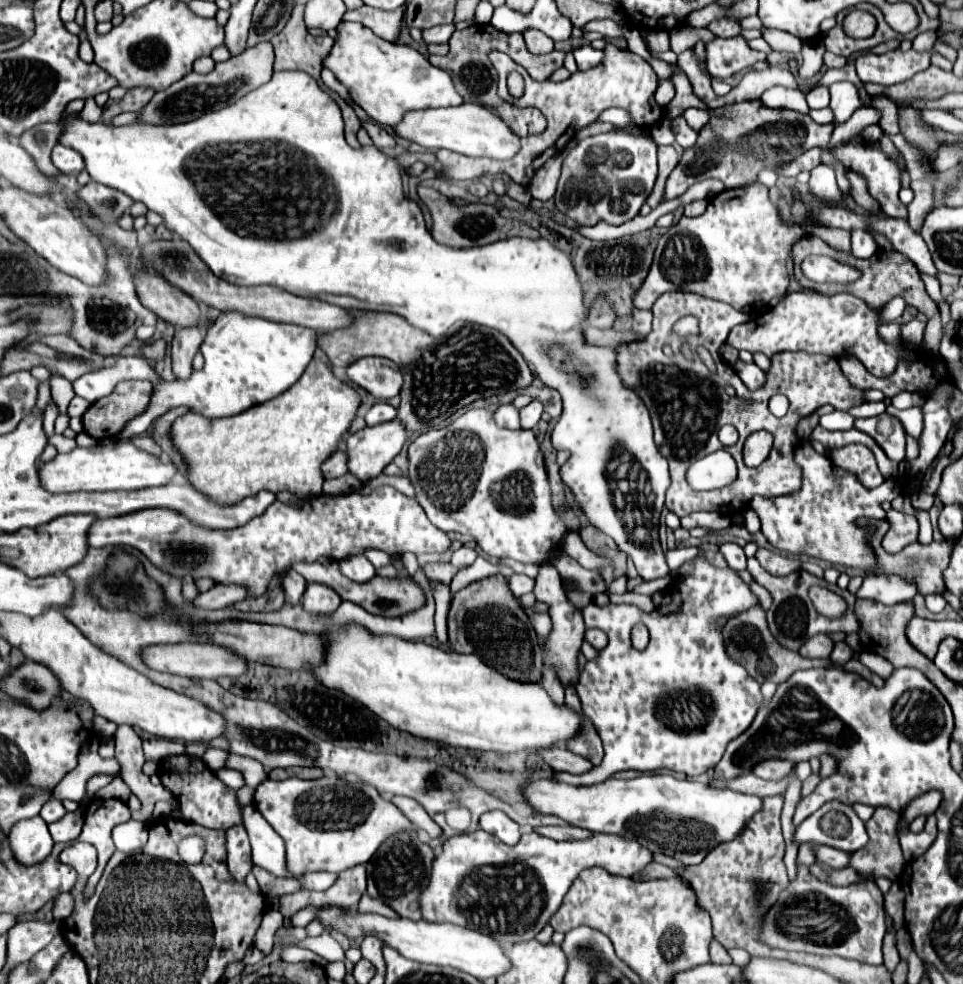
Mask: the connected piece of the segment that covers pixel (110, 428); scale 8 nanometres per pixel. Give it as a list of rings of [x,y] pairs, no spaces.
[[[123,381],[115,391],[95,401],[83,415],[83,429],[95,439],[117,435],[125,423],[145,411],[151,399],[149,381]]]

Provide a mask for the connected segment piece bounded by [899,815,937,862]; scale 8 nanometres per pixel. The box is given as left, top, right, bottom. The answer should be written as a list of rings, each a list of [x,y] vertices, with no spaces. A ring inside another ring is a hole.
[[[935,815],[927,817],[927,825],[921,833],[915,834],[907,831],[899,835],[899,843],[906,862],[913,861],[919,855],[923,855],[931,847],[931,843],[935,841],[935,837],[937,837],[937,819],[935,819]]]

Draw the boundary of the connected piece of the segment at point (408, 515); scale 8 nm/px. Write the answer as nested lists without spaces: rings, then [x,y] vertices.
[[[383,485],[367,497],[359,493],[339,495],[335,499],[315,497],[311,501],[303,501],[299,507],[275,501],[261,517],[227,531],[203,529],[177,511],[141,509],[137,513],[127,513],[125,517],[93,521],[93,529],[89,529],[89,545],[135,547],[149,557],[153,565],[175,577],[183,577],[183,563],[187,561],[191,577],[211,577],[215,583],[245,585],[251,597],[259,597],[267,591],[271,577],[287,571],[295,561],[315,561],[319,557],[341,561],[345,557],[359,555],[365,549],[381,549],[389,555],[401,555],[407,551],[415,555],[439,553],[445,551],[451,541],[427,519],[415,499]]]

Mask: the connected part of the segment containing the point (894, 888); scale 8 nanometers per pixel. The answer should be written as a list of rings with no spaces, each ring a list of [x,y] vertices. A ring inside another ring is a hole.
[[[893,883],[885,895],[885,911],[893,921],[893,929],[899,931],[903,927],[903,889],[899,883]]]

